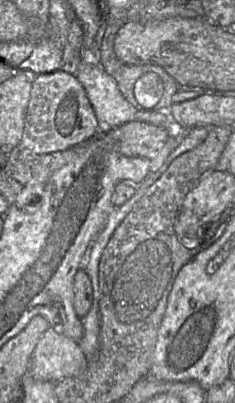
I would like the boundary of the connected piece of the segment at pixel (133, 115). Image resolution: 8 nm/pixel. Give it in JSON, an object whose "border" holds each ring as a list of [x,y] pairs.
{"border":[[[81,59],[75,76],[82,84],[87,98],[91,103],[99,123],[100,132],[107,132],[110,129],[133,121],[145,122],[164,128],[167,128],[168,125],[172,125],[173,129],[179,129],[180,127],[180,125],[170,117],[169,110],[157,112],[138,111],[124,98],[117,86],[115,79],[107,74],[100,64],[87,63]]]}

